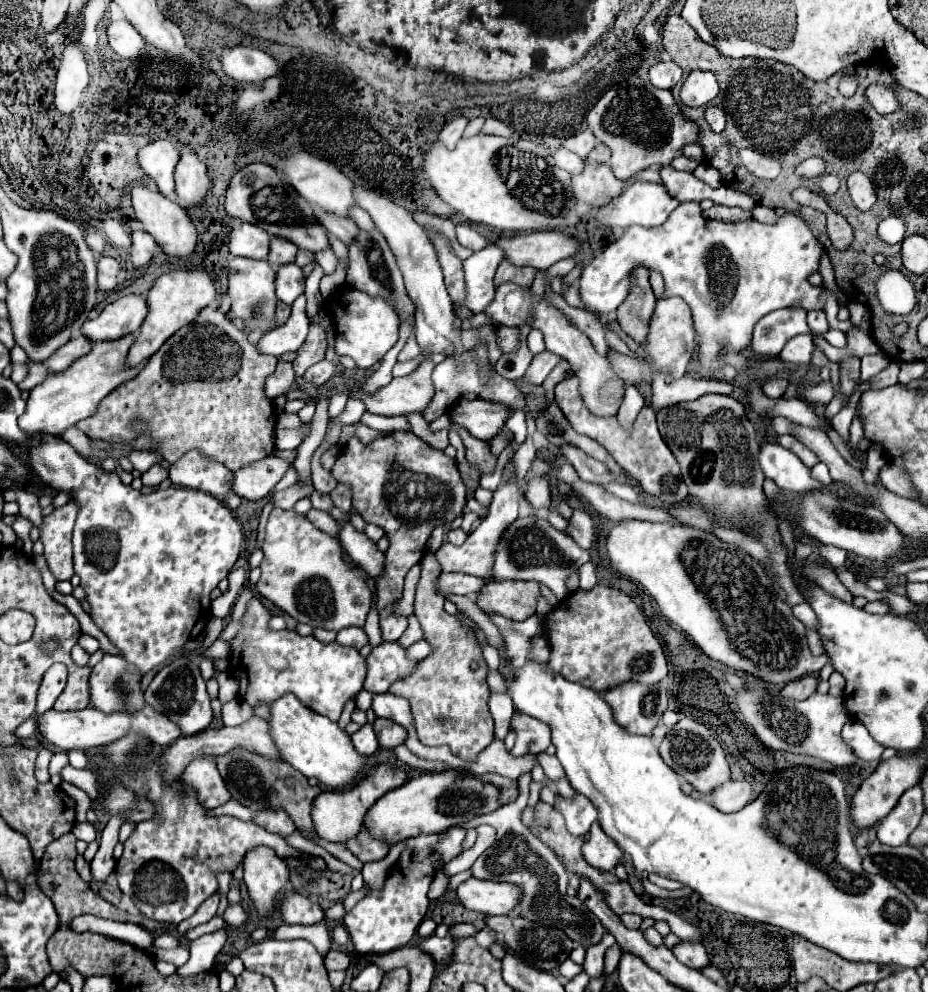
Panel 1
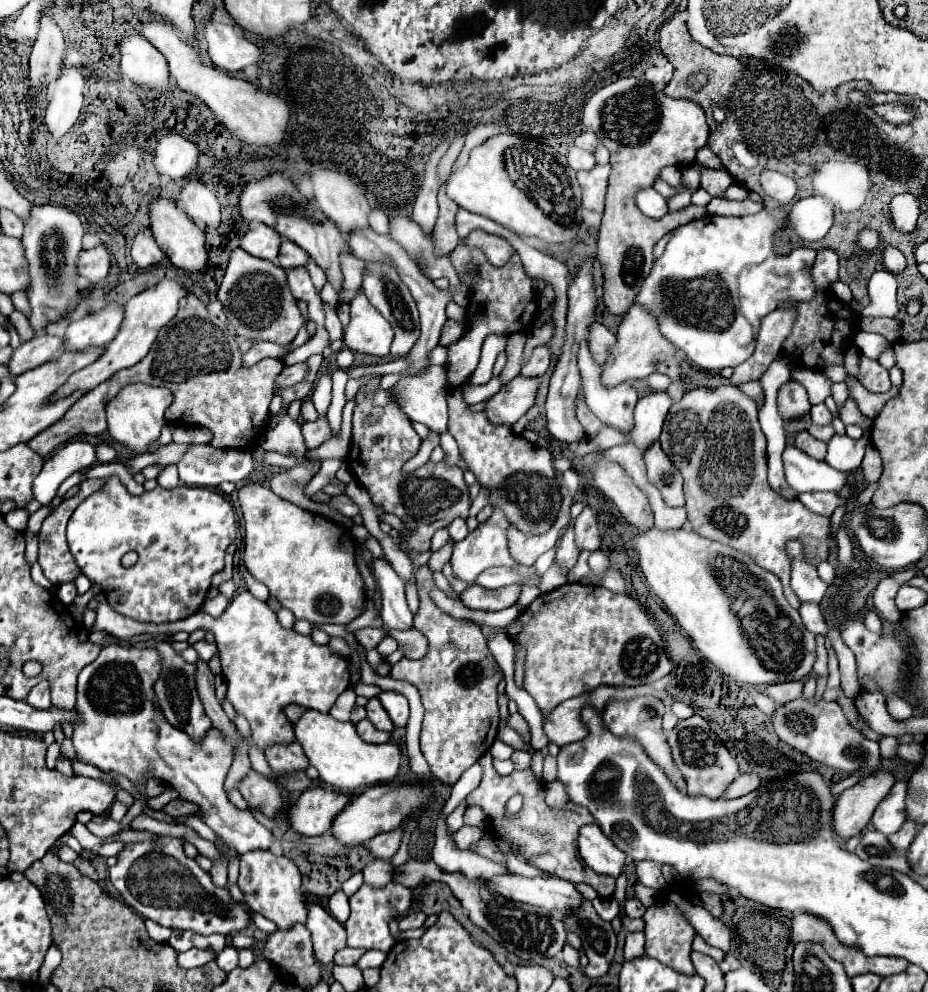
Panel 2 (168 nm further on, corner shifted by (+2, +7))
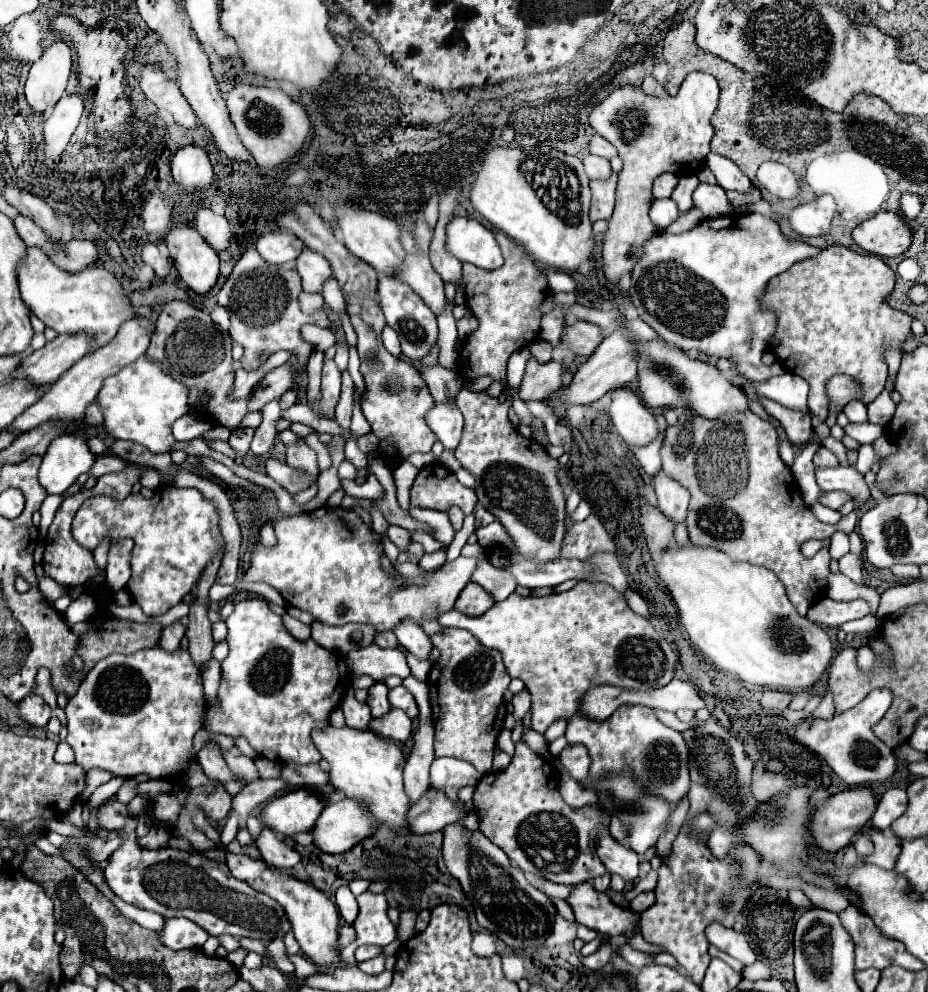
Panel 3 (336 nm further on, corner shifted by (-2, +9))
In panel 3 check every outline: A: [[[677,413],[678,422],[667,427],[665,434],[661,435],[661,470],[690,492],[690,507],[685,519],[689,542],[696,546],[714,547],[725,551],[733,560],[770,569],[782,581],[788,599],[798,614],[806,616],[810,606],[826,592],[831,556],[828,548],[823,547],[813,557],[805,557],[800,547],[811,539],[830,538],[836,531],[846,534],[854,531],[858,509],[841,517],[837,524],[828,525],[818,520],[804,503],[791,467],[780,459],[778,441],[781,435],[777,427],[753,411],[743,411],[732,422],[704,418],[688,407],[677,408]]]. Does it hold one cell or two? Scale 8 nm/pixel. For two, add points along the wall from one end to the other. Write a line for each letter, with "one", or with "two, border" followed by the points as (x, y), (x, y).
A: one

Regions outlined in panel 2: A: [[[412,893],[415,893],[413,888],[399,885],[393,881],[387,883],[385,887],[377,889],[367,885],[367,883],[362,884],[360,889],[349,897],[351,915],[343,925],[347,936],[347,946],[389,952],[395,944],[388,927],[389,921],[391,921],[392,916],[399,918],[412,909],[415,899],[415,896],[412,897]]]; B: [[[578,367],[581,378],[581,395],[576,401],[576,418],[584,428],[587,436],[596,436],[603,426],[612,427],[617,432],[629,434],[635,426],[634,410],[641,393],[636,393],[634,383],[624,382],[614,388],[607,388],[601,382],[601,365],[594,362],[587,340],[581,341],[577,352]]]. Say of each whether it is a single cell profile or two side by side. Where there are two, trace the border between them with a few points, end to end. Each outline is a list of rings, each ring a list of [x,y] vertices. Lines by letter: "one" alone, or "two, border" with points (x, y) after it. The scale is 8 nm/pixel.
A: one
B: two, border (581, 394), (586, 406), (603, 425)

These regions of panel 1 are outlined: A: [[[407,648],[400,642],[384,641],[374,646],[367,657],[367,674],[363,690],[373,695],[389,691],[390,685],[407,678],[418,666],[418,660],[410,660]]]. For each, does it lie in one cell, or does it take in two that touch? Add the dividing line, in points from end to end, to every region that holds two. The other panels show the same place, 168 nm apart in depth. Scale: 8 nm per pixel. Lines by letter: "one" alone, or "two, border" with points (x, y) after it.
A: one

